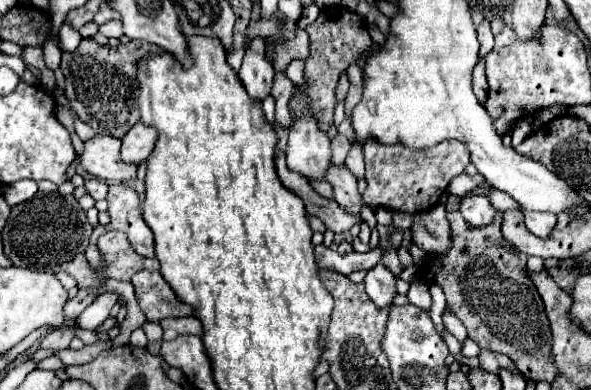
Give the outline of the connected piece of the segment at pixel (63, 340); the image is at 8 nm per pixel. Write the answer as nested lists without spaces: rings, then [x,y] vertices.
[[[56,328],[56,330],[46,334],[46,338],[40,342],[40,348],[62,350],[62,348],[68,348],[72,338],[74,338],[74,330],[72,328]]]

